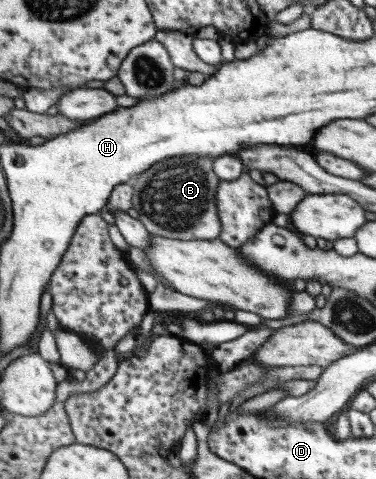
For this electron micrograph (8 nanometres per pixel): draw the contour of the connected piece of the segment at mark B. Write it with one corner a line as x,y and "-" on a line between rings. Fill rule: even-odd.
180,156
158,161
130,181
132,186
131,208
138,213
137,220
150,235
179,240
210,240
219,237
221,225
216,213
215,193
219,182
213,172
211,157

